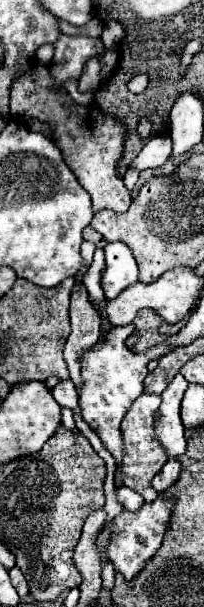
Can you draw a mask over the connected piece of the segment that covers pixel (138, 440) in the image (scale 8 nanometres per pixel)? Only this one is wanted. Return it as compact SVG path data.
M141 394L133 406L129 408L129 412L125 414L123 422L121 422L121 432L123 432L123 442L125 442L125 456L123 456L123 482L125 486L137 490L139 494L143 494L145 502L151 504L159 494L151 488L151 480L153 476L163 468L163 464L167 462L167 454L161 448L161 444L157 442L155 434L153 434L153 396L151 394Z

